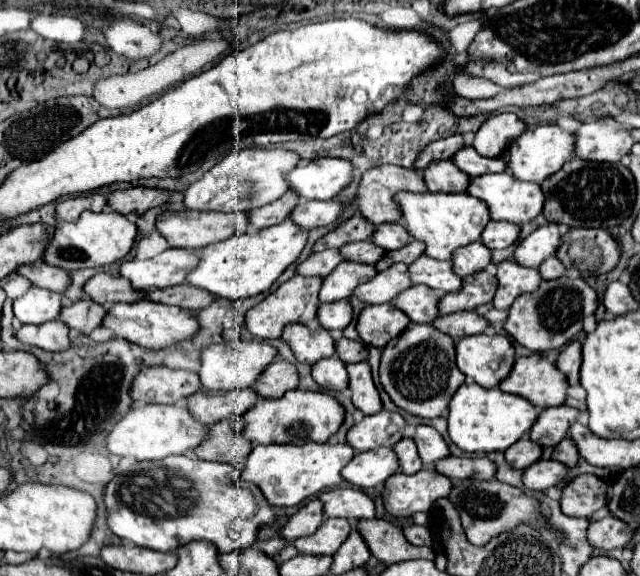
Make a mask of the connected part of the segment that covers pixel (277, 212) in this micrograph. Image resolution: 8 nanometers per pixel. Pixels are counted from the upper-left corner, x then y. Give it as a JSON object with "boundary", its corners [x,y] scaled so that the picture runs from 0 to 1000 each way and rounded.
{"boundary":[[[448,332],[433,349],[389,366],[389,384],[402,398],[414,398],[414,394],[433,391],[433,387],[452,380],[452,370],[455,370],[455,363],[464,359],[464,352],[467,352],[467,339],[461,339],[461,332]]]}

